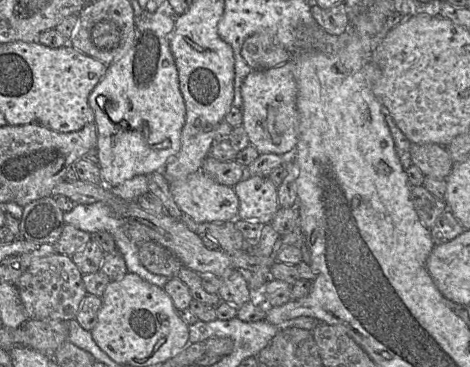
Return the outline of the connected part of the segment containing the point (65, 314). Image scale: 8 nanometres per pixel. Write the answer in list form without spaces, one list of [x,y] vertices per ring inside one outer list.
[[[60,253],[34,259],[15,283],[29,320],[76,319],[81,302],[87,295],[80,272],[71,257]]]

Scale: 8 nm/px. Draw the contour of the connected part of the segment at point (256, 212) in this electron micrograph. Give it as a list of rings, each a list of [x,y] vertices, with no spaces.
[[[246,175],[233,188],[239,199],[239,220],[271,223],[280,205],[277,187],[268,177]]]

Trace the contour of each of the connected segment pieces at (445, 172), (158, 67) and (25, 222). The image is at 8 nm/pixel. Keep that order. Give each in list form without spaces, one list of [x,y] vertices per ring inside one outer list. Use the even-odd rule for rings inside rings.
[[[411,143],[410,156],[424,176],[437,179],[446,179],[454,165],[447,149],[438,144]]]
[[[168,2],[153,13],[144,12],[144,19],[135,25],[130,47],[107,67],[107,71],[91,91],[88,103],[97,126],[97,145],[102,183],[115,187],[136,175],[162,171],[170,157],[181,147],[181,132],[185,124],[185,103],[179,89],[178,70],[170,49],[170,37],[175,27],[175,15]]]
[[[52,196],[27,204],[19,220],[21,238],[33,243],[56,243],[65,225],[63,214]]]

